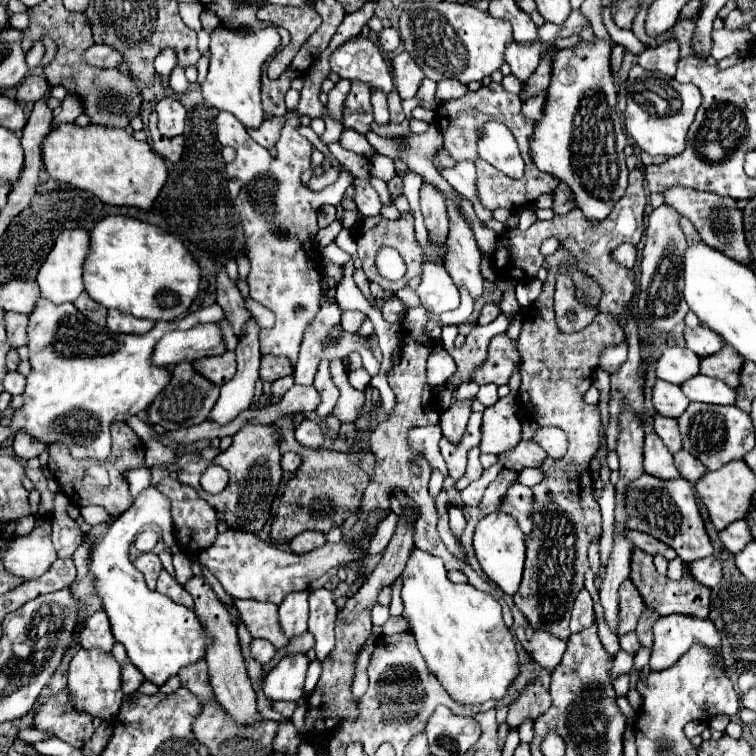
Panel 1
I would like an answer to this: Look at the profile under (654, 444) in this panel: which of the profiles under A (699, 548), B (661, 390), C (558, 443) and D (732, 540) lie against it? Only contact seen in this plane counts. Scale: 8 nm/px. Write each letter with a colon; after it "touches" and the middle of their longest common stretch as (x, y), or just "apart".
A: touches (661, 478)
B: apart
C: apart
D: apart

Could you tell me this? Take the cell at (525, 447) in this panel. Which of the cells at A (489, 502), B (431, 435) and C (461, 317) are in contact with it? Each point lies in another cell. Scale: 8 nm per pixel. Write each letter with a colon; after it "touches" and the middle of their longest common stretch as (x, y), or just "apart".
A: touches (511, 469)
B: apart
C: apart

